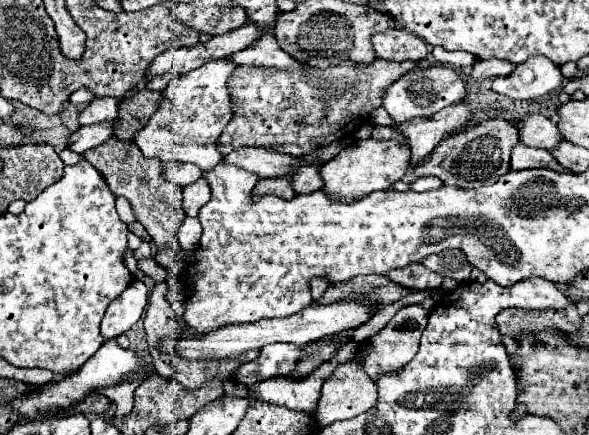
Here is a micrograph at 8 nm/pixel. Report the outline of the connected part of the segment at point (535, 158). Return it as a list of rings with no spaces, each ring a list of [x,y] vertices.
[[[518,143],[512,151],[512,169],[530,169],[530,167],[550,167],[554,171],[564,171],[564,167],[550,155],[546,149],[534,149],[526,147],[524,143]]]

